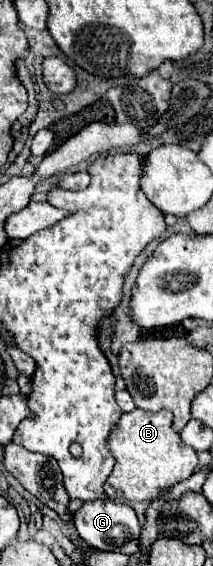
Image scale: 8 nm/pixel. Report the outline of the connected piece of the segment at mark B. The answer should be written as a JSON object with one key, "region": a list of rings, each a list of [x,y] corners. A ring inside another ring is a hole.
{"region":[[[132,410],[122,414],[120,422],[112,428],[106,446],[110,448],[116,464],[106,478],[104,494],[118,502],[138,502],[138,500],[154,500],[162,490],[178,484],[188,478],[196,464],[196,452],[182,444],[178,432],[172,430],[172,412],[146,412]]]}

